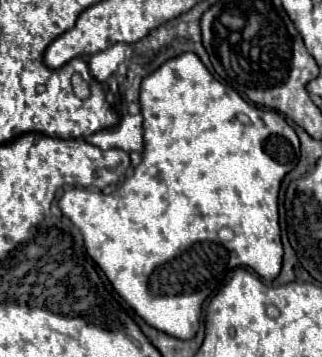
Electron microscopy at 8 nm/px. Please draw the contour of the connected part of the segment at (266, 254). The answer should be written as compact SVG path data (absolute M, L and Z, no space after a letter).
M182 53L148 75L142 81L140 105L146 147L134 175L108 195L72 187L58 207L82 231L88 255L102 267L118 295L148 325L176 339L190 339L198 331L202 303L226 285L236 267L250 267L266 281L278 277L282 267L278 191L284 175L298 165L300 141L282 115L252 105L216 81L194 53Z

